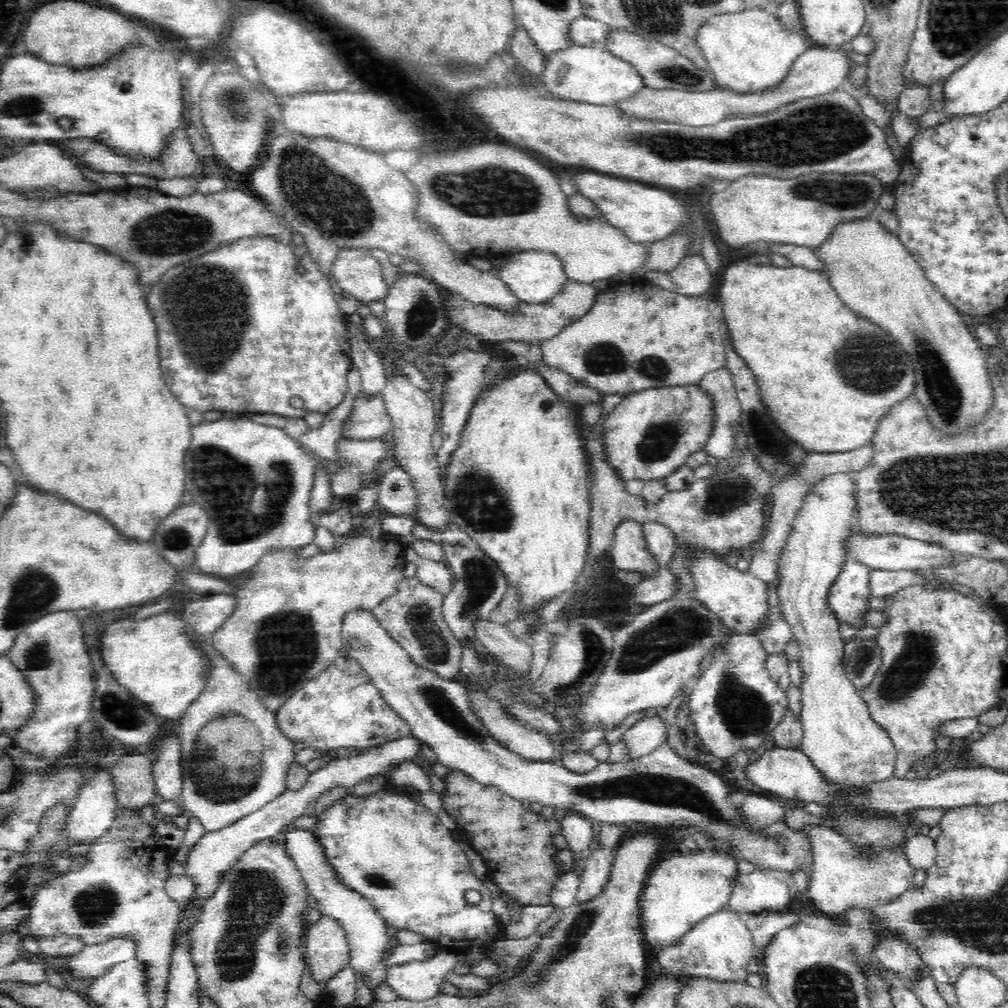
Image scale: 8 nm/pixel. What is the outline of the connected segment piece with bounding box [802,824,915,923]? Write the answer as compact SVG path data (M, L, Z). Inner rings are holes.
M830 824L808 825L802 831L806 832L806 839L812 845L812 872L805 894L823 915L844 923L850 908L854 912L858 912L859 908L876 909L898 898L912 886L915 868L904 850L884 849L873 857L866 857L852 845L850 839L840 835Z

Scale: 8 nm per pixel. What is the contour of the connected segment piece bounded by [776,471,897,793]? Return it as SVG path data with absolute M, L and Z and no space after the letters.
M841 472L817 481L811 489L800 512L796 514L789 532L790 538L777 560L777 597L780 611L792 629L793 638L798 642L799 665L803 670L801 688L801 723L803 738L799 747L814 766L834 785L847 793L857 793L866 785L881 783L894 777L897 750L886 730L870 716L866 702L845 675L844 646L841 622L828 603L830 588L840 576L847 557L847 541L850 532L858 525L856 472Z

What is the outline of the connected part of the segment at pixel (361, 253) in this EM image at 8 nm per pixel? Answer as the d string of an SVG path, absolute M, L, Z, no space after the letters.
M340 249L329 278L342 292L365 303L384 301L389 292L380 262L367 249Z

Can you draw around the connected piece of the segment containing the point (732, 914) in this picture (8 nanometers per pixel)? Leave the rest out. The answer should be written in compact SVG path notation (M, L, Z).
M729 908L711 914L694 925L672 946L658 953L658 962L668 972L680 977L700 977L720 983L746 982L747 967L754 956L754 941L750 929L738 912Z

